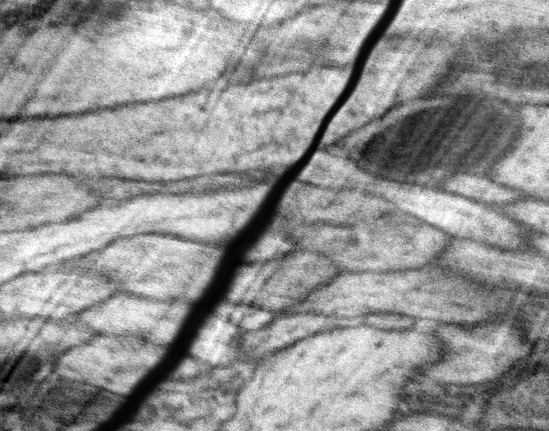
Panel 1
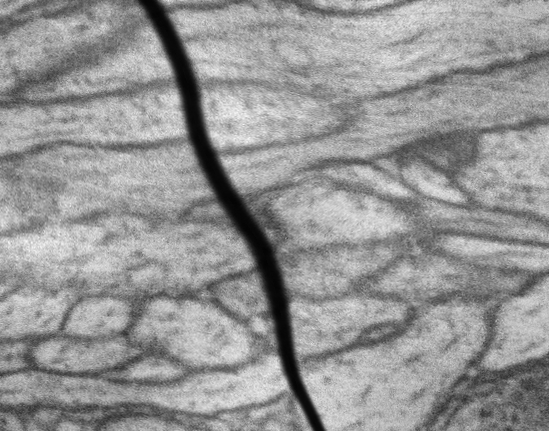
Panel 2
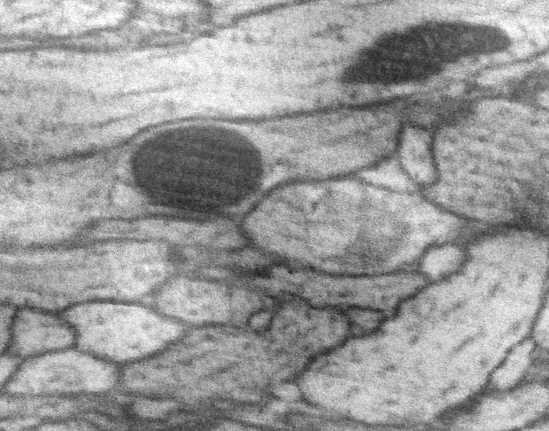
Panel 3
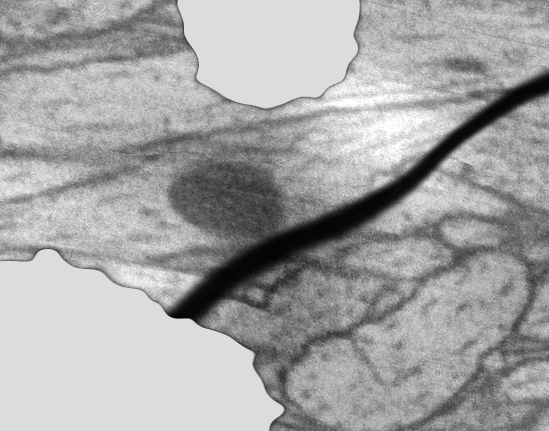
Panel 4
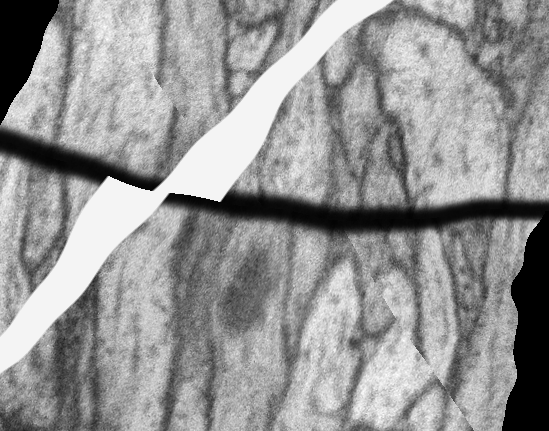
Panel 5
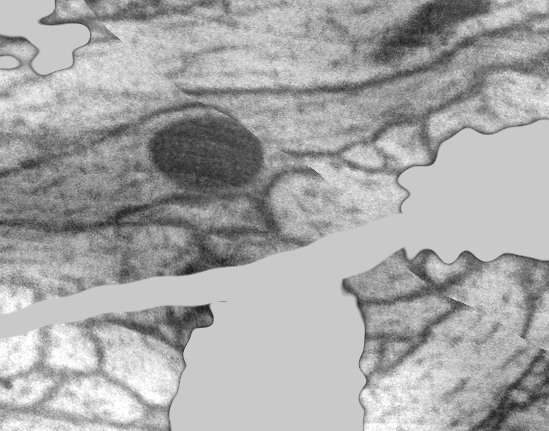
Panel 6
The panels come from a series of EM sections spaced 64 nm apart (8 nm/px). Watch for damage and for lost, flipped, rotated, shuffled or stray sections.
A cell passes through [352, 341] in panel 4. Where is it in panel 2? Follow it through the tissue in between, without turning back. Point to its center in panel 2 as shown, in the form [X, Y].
[372, 402]

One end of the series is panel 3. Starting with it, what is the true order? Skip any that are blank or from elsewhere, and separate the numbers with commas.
3, 6, 4, 5, 2, 1

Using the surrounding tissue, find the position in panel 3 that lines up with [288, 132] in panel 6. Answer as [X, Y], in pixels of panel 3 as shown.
[308, 159]

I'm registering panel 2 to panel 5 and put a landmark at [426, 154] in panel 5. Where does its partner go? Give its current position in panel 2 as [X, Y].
[379, 364]

